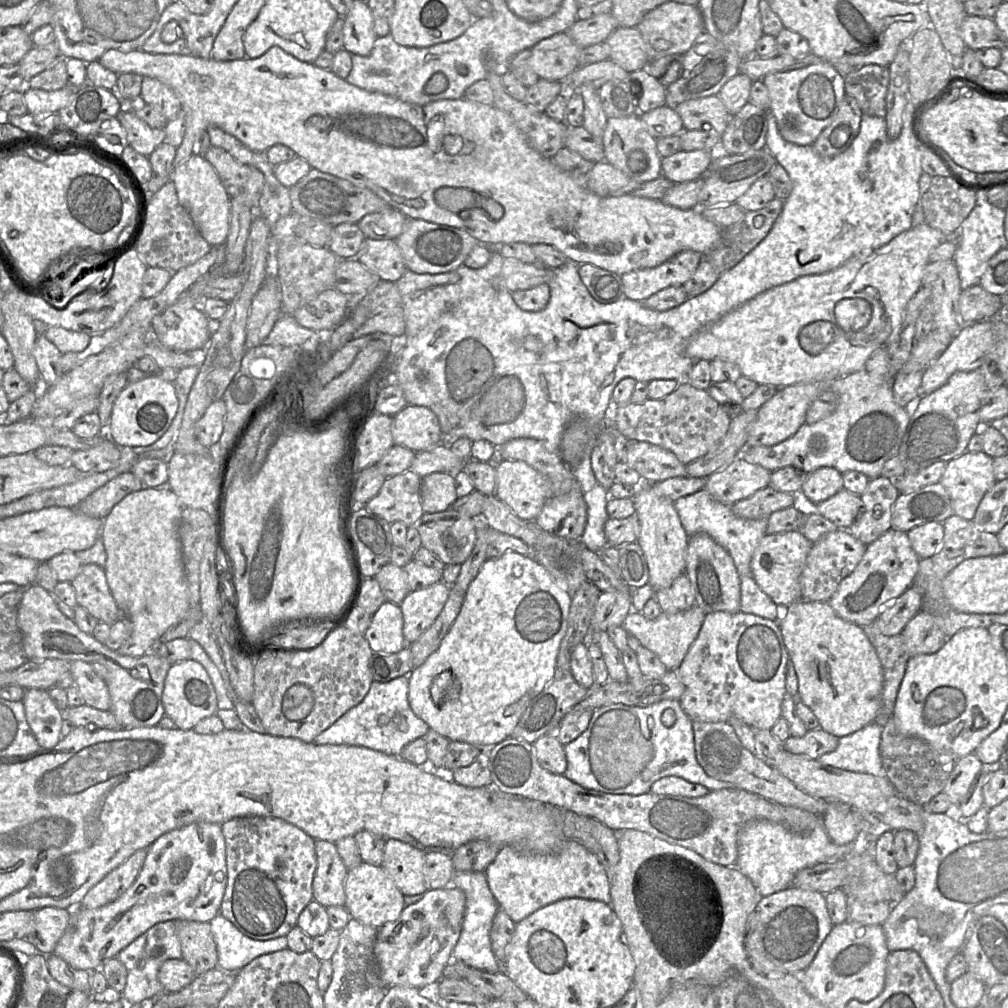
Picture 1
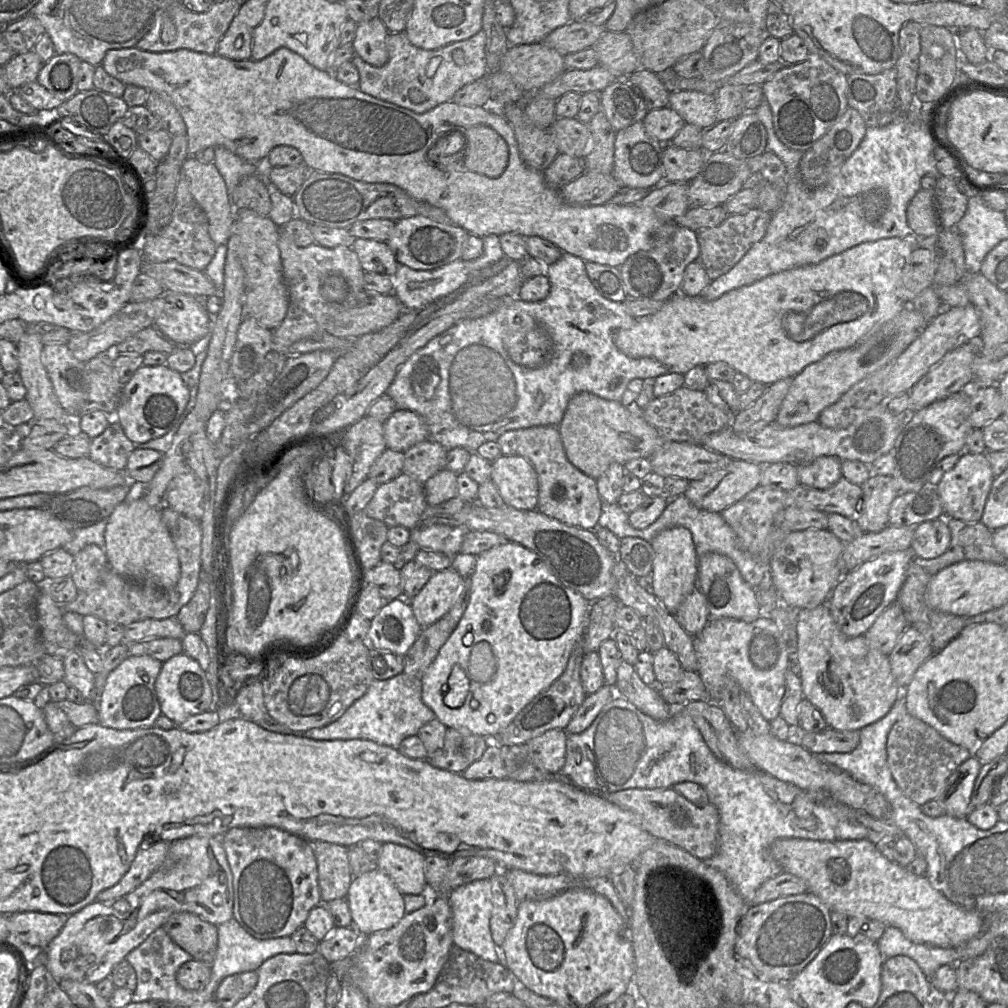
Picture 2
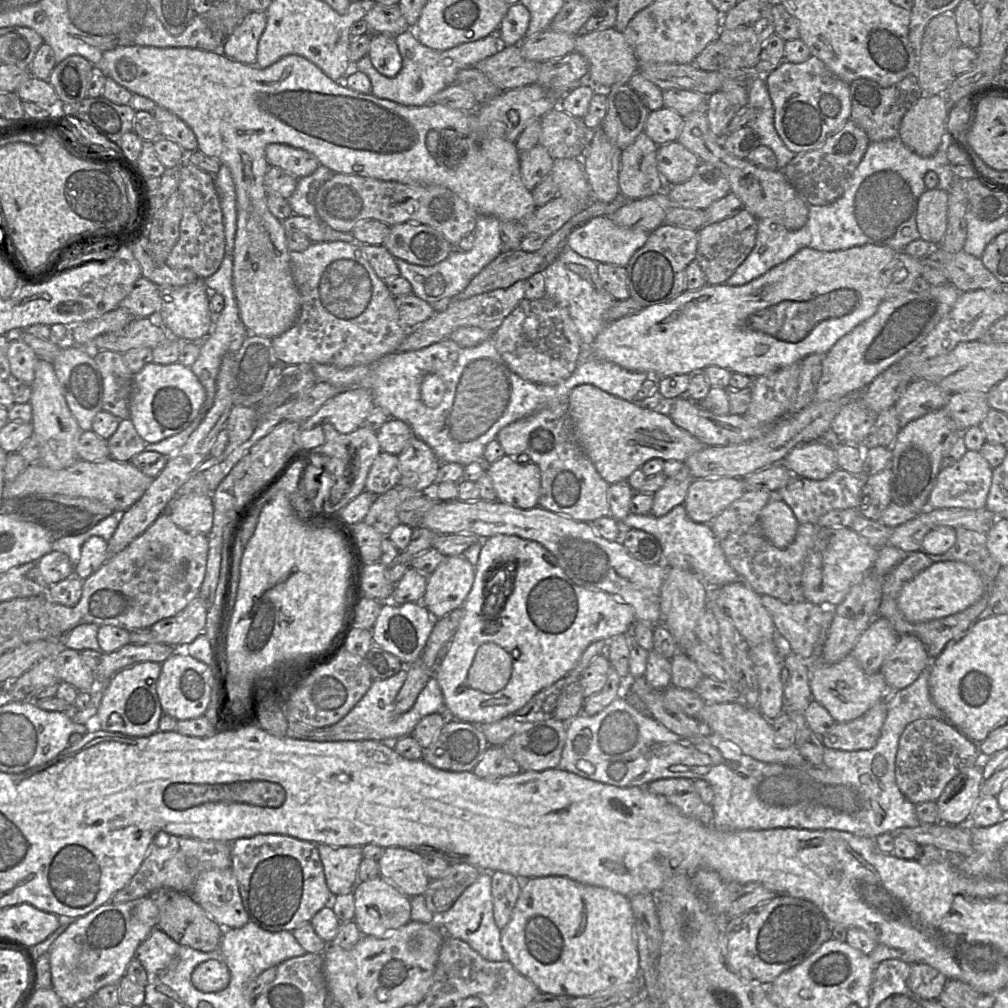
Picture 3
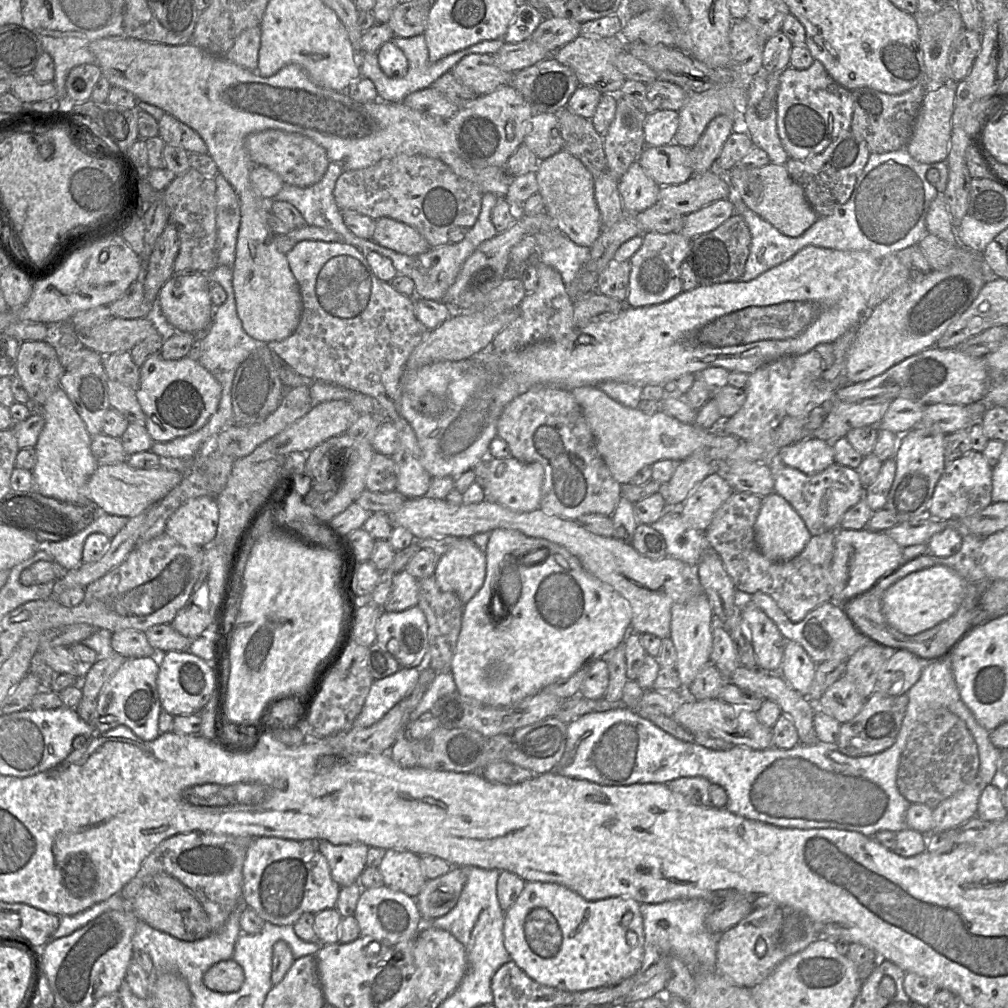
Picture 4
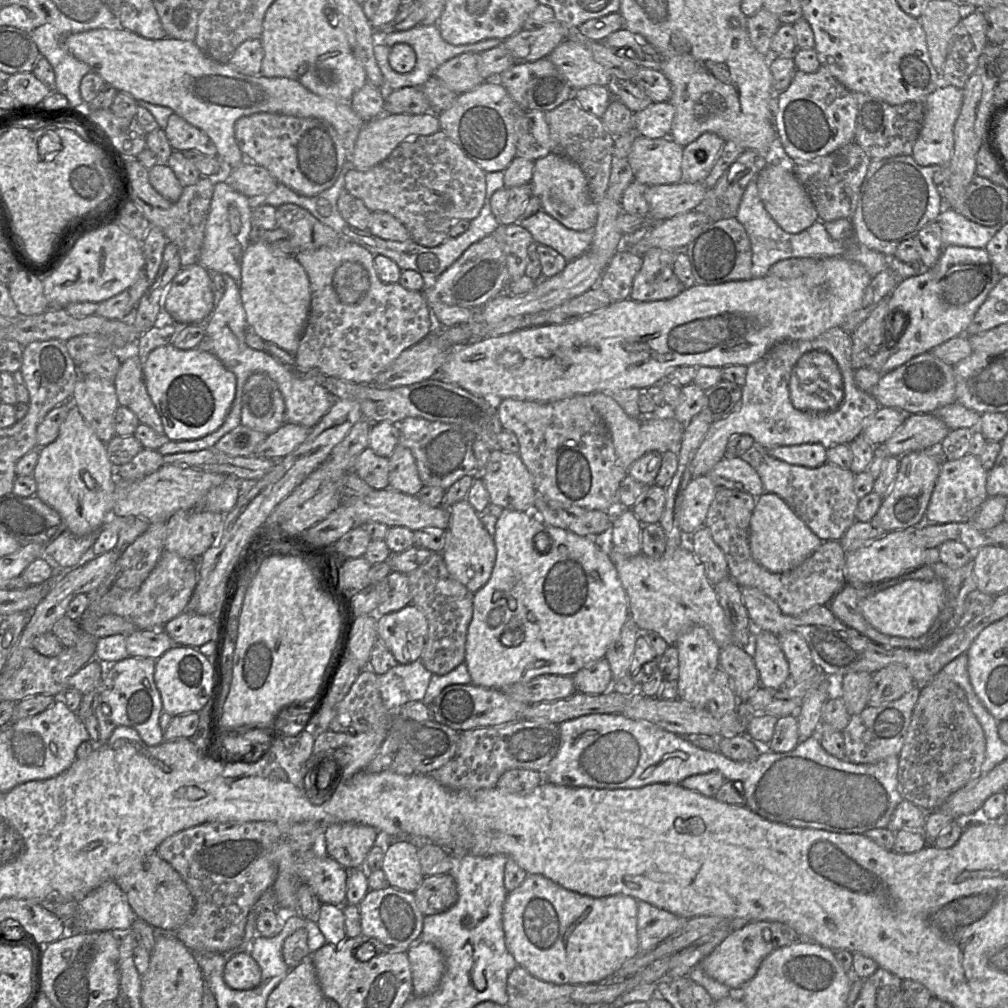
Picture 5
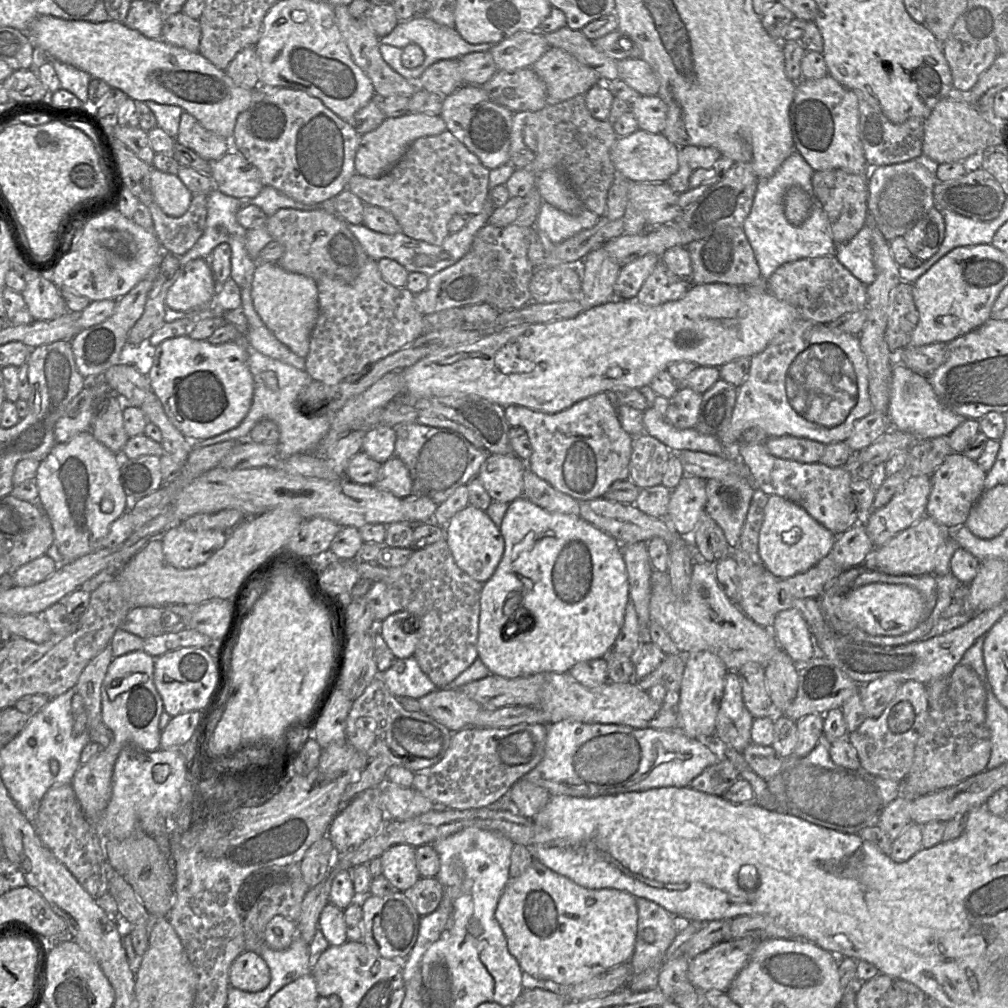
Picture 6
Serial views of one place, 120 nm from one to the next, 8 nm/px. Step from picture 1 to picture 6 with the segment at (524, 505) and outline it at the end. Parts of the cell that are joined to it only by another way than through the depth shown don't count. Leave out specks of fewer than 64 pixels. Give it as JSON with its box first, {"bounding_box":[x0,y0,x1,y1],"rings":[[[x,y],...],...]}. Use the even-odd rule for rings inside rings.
{"bounding_box":[477,454,526,504],"rings":[[[491,454],[477,478],[494,502],[510,504],[523,497],[526,463],[517,456]]]}

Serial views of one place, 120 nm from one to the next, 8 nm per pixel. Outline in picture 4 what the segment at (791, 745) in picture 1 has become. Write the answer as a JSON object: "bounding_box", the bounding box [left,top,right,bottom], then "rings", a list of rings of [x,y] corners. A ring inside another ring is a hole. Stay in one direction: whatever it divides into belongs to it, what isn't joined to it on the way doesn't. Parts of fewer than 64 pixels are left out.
{"bounding_box":[836,691,908,757],"rings":[[[874,691],[865,701],[860,712],[850,721],[840,725],[836,749],[849,757],[862,757],[874,755],[890,748],[895,743],[900,731],[908,702],[907,693],[889,697]]]}

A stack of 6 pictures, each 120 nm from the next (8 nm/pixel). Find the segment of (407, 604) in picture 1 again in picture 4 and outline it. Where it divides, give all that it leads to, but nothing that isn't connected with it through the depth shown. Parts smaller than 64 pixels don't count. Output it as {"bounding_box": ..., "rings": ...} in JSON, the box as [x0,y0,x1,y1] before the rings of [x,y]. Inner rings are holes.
{"bounding_box":[433,538,486,605],"rings":[[[459,538],[448,552],[440,556],[433,576],[442,591],[454,593],[465,605],[484,583],[486,554],[475,545],[471,538]]]}

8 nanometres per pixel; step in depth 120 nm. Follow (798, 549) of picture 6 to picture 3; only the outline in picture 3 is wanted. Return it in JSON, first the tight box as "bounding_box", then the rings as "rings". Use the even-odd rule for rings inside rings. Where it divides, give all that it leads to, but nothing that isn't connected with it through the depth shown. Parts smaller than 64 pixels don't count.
{"bounding_box":[760,497,799,549],"rings":[[[777,497],[761,510],[760,523],[768,541],[780,549],[794,541],[799,525],[789,506]]]}

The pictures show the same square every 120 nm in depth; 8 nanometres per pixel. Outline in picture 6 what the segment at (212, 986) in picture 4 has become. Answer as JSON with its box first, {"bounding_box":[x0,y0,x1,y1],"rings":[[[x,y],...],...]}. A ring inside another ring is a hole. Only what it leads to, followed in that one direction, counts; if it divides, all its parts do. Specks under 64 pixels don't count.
{"bounding_box":[229,951,270,993],"rings":[[[244,951],[230,967],[229,983],[235,989],[256,993],[264,990],[270,981],[270,969],[259,953]]]}

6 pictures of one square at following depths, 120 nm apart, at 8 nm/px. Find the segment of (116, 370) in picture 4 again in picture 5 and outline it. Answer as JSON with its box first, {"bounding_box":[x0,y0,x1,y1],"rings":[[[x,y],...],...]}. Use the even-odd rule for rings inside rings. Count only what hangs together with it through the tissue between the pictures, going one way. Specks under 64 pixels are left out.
{"bounding_box":[113,357,166,441],"rings":[[[132,357],[123,361],[113,384],[119,405],[130,409],[141,424],[152,428],[162,441],[166,440],[161,418],[144,383],[141,359]]]}

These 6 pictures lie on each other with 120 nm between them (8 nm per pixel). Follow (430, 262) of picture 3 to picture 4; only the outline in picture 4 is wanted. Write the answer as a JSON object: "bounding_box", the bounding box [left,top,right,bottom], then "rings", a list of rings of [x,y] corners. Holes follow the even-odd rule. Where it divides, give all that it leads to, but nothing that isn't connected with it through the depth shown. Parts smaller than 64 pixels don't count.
{"bounding_box":[372,217,432,255],"rings":[[[382,217],[376,220],[372,239],[379,245],[405,255],[418,255],[432,248],[412,226]]]}

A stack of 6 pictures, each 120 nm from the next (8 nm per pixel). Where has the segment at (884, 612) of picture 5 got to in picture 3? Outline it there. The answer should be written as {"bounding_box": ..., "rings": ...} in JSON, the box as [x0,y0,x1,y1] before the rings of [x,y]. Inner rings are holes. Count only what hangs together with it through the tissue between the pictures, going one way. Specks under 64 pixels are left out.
{"bounding_box":[898,561,984,622],"rings":[[[957,561],[937,562],[905,584],[898,605],[909,622],[925,622],[964,611],[976,603],[984,591],[983,578],[968,564]]]}

